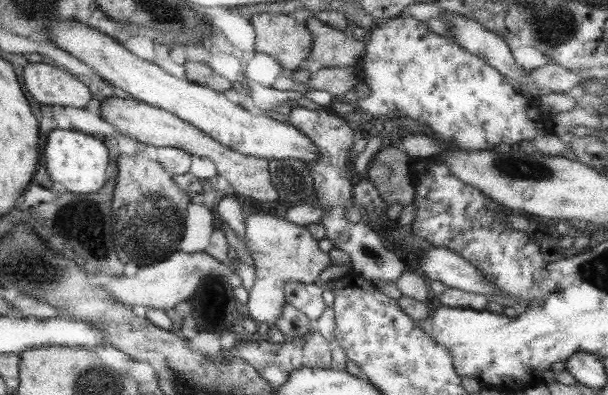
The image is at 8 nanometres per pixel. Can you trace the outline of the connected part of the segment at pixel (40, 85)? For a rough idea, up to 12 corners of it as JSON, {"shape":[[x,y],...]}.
{"shape":[[51,62],[22,76],[41,104],[83,109],[87,84]]}

